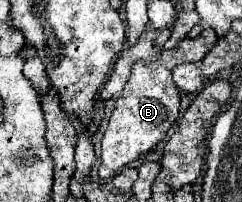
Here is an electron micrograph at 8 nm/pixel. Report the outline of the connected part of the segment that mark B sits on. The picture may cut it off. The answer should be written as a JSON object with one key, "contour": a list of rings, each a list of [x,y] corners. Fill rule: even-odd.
{"contour":[[[208,28],[198,38],[184,38],[176,48],[162,50],[158,58],[140,60],[134,64],[132,76],[116,100],[116,108],[110,116],[108,130],[102,138],[102,156],[98,168],[100,178],[108,180],[116,176],[128,164],[152,152],[168,136],[168,130],[176,124],[180,114],[180,90],[172,80],[172,68],[178,62],[184,64],[202,60],[216,42],[218,42],[216,32]]]}

